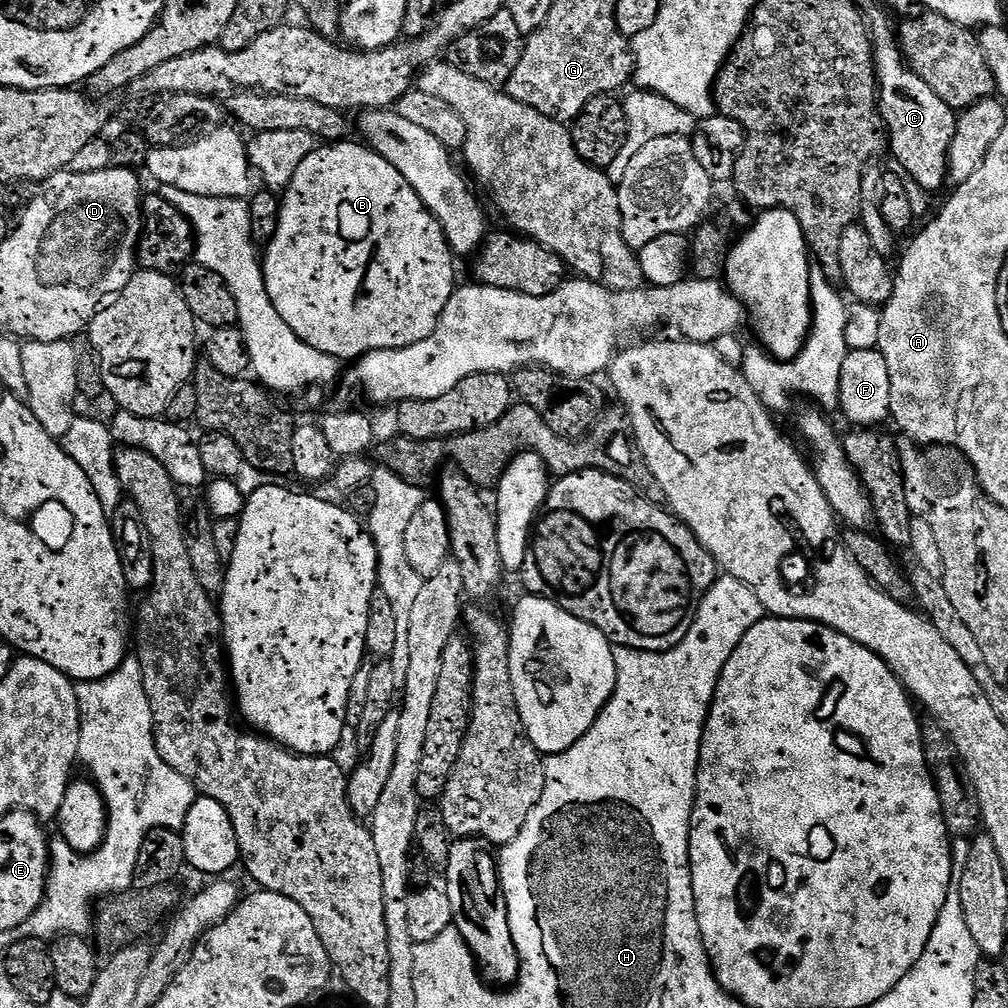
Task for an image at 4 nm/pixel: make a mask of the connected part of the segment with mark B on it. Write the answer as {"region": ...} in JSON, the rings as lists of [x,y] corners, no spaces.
{"region":[[[328,142],[323,146],[318,146],[298,166],[294,178],[288,183],[288,187],[282,193],[284,205],[280,208],[280,221],[276,224],[276,233],[272,236],[272,241],[268,244],[268,249],[262,252],[262,267],[264,269],[264,285],[266,294],[278,310],[278,318],[302,338],[314,350],[322,350],[322,354],[330,354],[335,360],[341,362],[355,362],[367,352],[377,352],[378,350],[394,350],[395,348],[409,348],[426,338],[438,326],[442,310],[446,302],[451,298],[452,293],[458,287],[456,281],[456,268],[452,265],[454,253],[452,247],[448,245],[448,239],[444,233],[443,224],[436,221],[432,211],[418,198],[418,194],[406,182],[406,178],[386,158],[382,158],[377,152],[363,143],[348,144],[349,142]]]}

